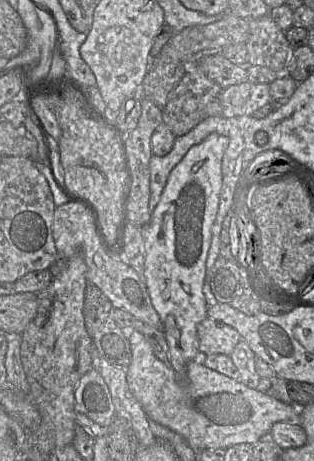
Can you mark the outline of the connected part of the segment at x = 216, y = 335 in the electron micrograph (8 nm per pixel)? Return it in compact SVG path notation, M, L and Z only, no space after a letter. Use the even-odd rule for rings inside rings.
M206 318L197 325L200 355L231 355L235 346L242 339L233 327L211 318Z

